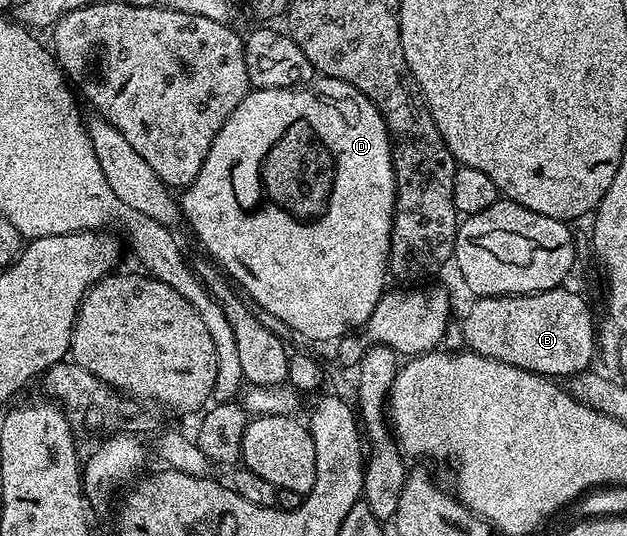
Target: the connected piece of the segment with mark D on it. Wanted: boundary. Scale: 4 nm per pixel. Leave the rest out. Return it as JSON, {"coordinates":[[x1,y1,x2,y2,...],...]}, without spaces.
{"coordinates":[[323,77,314,82,313,88,252,88,245,95,245,99,237,103,233,115,225,119,221,131,217,131,217,139,213,139,213,147,209,155,205,155,205,163,197,179,182,190,181,208,186,224,191,224,196,239,207,248,206,256,246,296,261,303,261,307,265,307,269,315,277,315,277,319,281,319,281,323,288,325,300,338,335,343,340,337,363,329,384,295,386,281,389,281,387,257,391,253,391,228,395,218,395,164,391,158,391,146,391,135,377,107,365,95,361,95,357,87,349,83]]}

